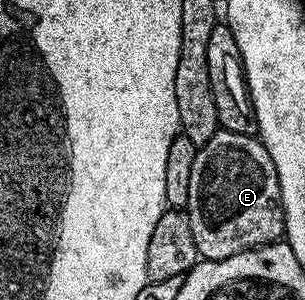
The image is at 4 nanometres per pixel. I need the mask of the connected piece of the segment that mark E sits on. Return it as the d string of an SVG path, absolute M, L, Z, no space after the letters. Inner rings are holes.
M219 128L212 136L212 140L208 140L203 146L198 147L196 160L192 160L192 181L188 184L188 204L184 209L192 224L192 240L196 240L199 255L208 262L224 260L228 256L236 256L245 250L251 250L257 246L266 246L270 242L277 242L286 233L286 213L282 210L282 193L280 192L280 180L276 176L276 164L272 164L272 156L268 156L268 152L262 147L261 141L252 134L228 132Z

